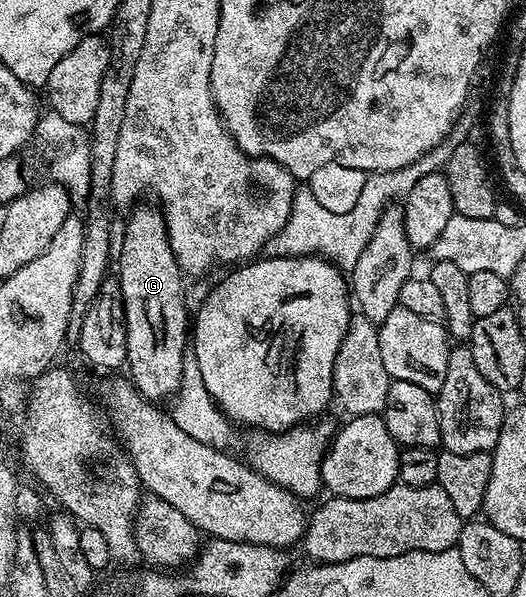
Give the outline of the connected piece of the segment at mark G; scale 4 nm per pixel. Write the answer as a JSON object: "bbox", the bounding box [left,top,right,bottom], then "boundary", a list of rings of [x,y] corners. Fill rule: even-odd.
{"bbox":[117,206,189,402],"boundary":[[[135,206],[130,209],[131,217],[127,220],[127,225],[123,228],[123,245],[118,245],[117,248],[117,268],[119,264],[119,273],[117,273],[117,279],[121,286],[121,292],[123,294],[123,309],[125,310],[125,322],[127,323],[127,362],[125,365],[126,371],[129,373],[129,379],[135,388],[141,393],[146,400],[152,402],[160,402],[166,398],[174,397],[175,393],[179,390],[179,383],[181,382],[181,374],[183,373],[183,361],[185,359],[185,353],[189,348],[189,312],[187,316],[187,292],[183,289],[183,280],[185,281],[185,273],[182,268],[179,267],[177,258],[173,254],[173,246],[171,245],[171,239],[167,233],[167,223],[163,217],[162,211],[158,207],[152,206],[152,208],[139,208]]]}

